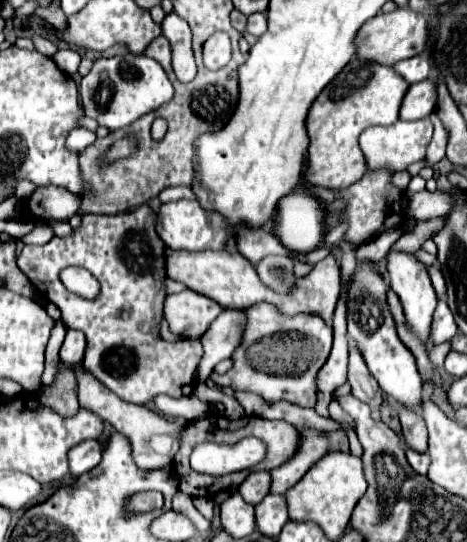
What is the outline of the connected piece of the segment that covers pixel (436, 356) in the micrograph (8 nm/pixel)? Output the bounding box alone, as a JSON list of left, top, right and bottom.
[429,341,450,364]

